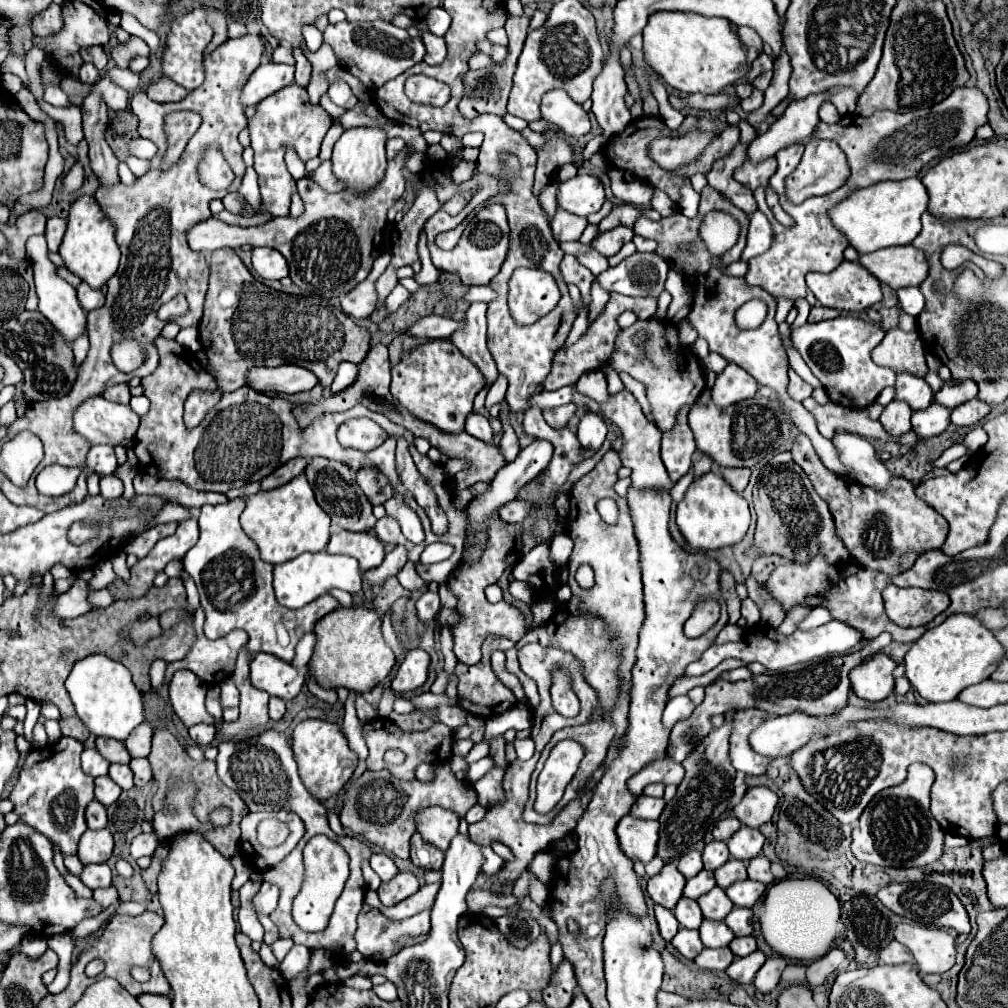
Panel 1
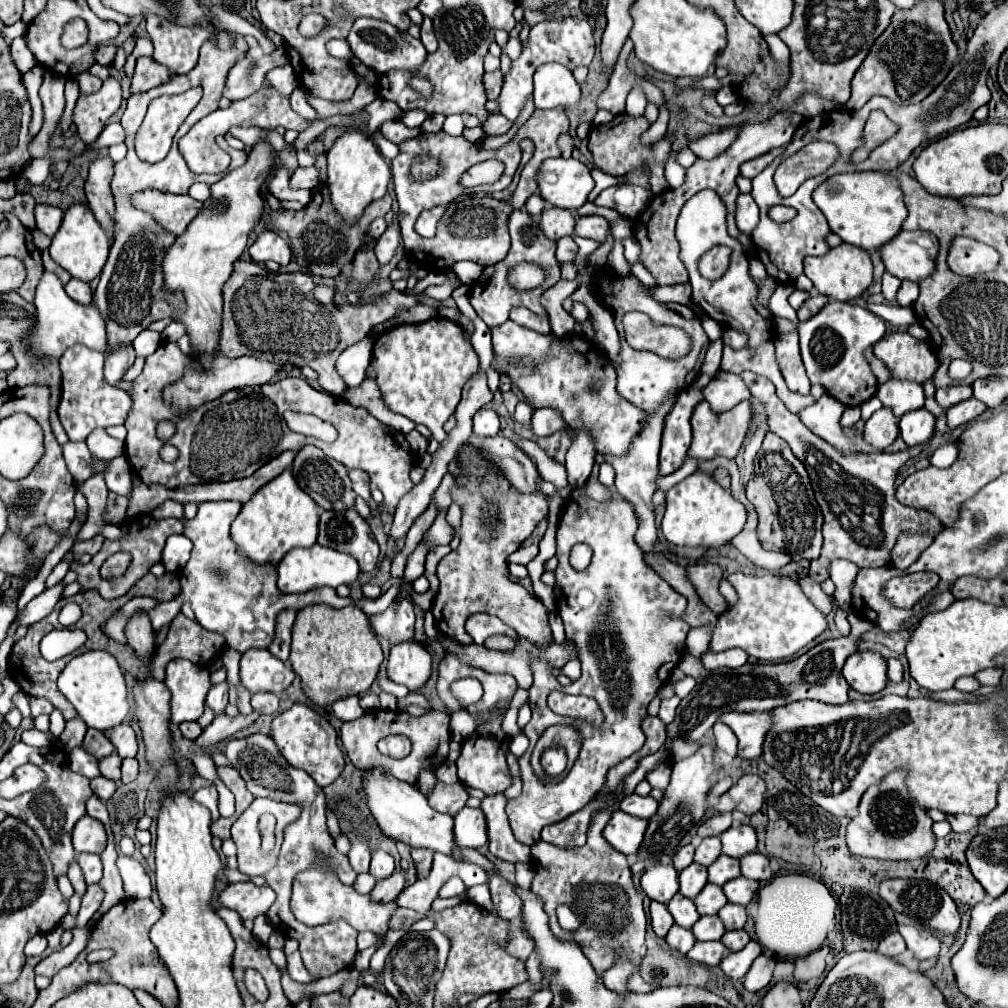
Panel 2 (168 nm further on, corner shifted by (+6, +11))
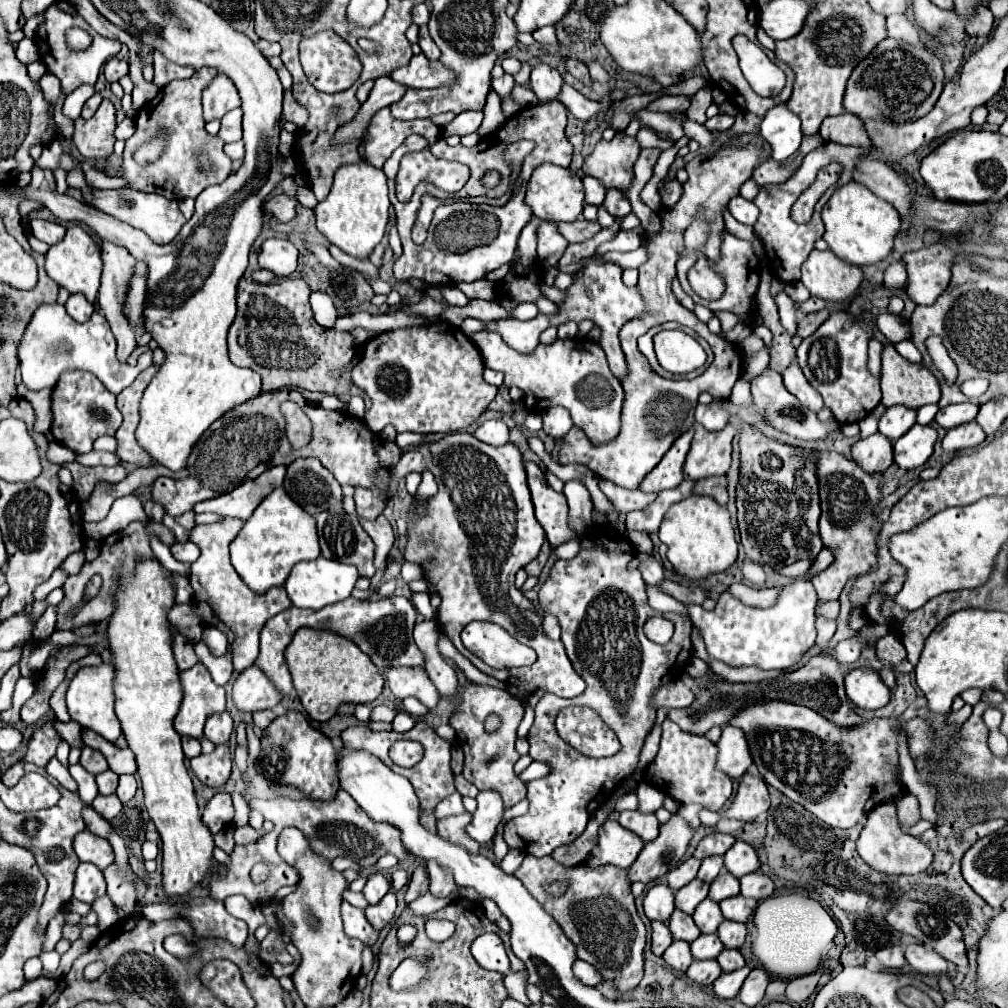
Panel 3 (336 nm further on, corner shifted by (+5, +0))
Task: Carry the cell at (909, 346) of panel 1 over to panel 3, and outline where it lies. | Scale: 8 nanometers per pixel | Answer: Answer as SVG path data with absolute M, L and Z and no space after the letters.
M885 345L881 351L881 391L883 391L881 403L885 407L905 405L909 409L919 409L923 405L937 403L941 397L941 389L933 373L919 363L909 363L907 359L903 359L893 345Z

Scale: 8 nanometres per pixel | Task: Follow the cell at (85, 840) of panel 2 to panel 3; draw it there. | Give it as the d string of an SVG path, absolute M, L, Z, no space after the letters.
M87 829L77 833L77 837L73 841L73 849L75 849L79 861L89 861L89 863L97 865L101 871L107 869L115 861L115 855L113 855L109 841L93 835Z

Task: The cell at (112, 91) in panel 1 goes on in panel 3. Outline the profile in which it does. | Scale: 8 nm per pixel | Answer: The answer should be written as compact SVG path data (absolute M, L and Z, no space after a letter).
M103 99L97 113L91 119L75 119L73 143L79 153L89 159L107 159L113 153L115 143L115 107L109 99Z

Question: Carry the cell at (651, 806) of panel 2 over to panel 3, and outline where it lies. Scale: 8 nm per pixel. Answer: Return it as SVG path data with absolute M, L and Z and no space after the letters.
M623 811L617 819L625 829L633 831L635 835L639 835L643 839L643 843L653 841L659 835L659 823L655 815L641 815L637 811Z

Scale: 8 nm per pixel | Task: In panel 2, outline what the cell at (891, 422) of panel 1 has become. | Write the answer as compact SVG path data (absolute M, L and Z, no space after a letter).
M890 408L876 410L864 428L864 438L876 448L890 446L898 436L898 418Z

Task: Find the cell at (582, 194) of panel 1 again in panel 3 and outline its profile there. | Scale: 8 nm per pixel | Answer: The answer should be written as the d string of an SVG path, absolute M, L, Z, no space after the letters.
M541 163L529 183L527 183L527 193L525 193L525 203L531 207L533 215L543 219L543 221L553 221L553 223L561 223L561 221L575 221L581 211L583 211L583 201L585 193L583 193L583 183L577 177L577 173L573 173L571 169L563 169L557 167L553 163Z

